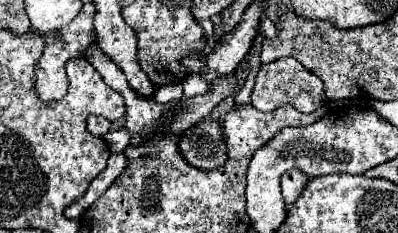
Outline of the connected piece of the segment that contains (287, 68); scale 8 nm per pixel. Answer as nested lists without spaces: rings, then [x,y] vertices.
[[[290,57],[262,65],[256,75],[256,85],[252,91],[252,107],[258,111],[268,113],[286,103],[296,107],[300,113],[314,113],[316,109],[326,105],[322,79],[316,77],[314,73],[310,73],[302,63],[298,63],[296,59],[290,59]]]

